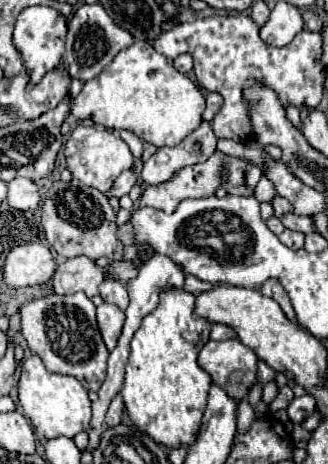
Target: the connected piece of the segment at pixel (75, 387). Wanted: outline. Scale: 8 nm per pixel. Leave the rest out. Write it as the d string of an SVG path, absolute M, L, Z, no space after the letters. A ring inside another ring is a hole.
M30 354L22 360L22 372L18 380L18 400L24 410L24 416L34 424L34 432L38 438L58 438L68 436L74 438L78 432L86 430L90 424L90 398L86 388L68 374L56 374L46 370L40 356Z

